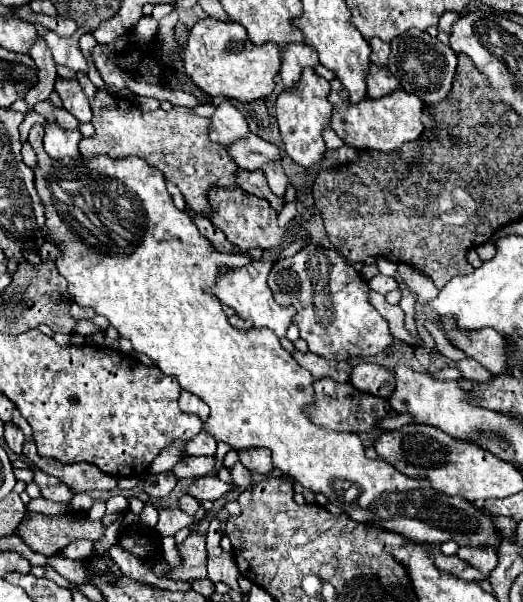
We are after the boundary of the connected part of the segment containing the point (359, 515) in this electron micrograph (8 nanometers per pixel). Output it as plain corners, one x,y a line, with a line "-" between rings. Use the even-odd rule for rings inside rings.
33,126
31,132
29,132
29,138
27,142
33,146
35,154
37,154
37,168
33,170
35,172
35,188
37,188
37,194
45,206
45,234
49,234
49,240
59,248
59,258
55,260
55,266
57,266
57,272
69,282
69,294
73,298
73,302
77,302
79,306
91,306
97,314
105,316
111,326
115,326
119,330
121,336
125,336
127,340
131,340
133,348
137,352
143,352
147,354
163,374
167,376
175,376
177,382
181,384
183,390
187,392
193,392
197,394
209,408
211,408
211,414
205,422
205,432
209,436
213,436
217,442
227,442
229,446
233,446
235,450
243,450
243,448
269,448
273,452
273,466
277,470
281,470
285,476
293,476
301,486
313,490
315,494
317,492
323,492
331,504
339,506
347,516
351,516
353,520
357,522
365,522
365,524
371,524
371,526
377,526
377,528
385,528
389,532
397,532
401,534
403,538
407,540
413,540
413,542
421,542
421,544
433,544
433,546
439,546
447,540
455,540
459,546
491,546
497,550
499,546
499,532
495,532
495,526
489,518
489,514
483,510
483,508
477,508
473,506
471,502
459,498
459,496
447,496
447,494
439,494
435,492
435,488
431,488
431,484
427,480
421,480
421,478
409,478
405,474
401,474
399,470
395,470
389,462
377,458
377,460
369,460
365,456
365,448
359,440
357,434
343,434
343,432
333,432
333,430
327,430
327,428
321,428
321,426
315,426
311,420
307,420
307,416
303,416
303,408
305,404
311,404
311,384
313,384
313,376
309,370
301,368
293,358
291,354
279,344
279,338
269,330
269,328
251,328
247,332
243,330
237,330
233,328
229,322
227,322
227,316
221,308
221,302
217,300
215,294
207,294
203,292
205,286
213,286
215,284
215,278
217,278
217,272
219,272
219,266
227,264
237,264
237,254
219,254
211,248
209,240
205,236
199,234
195,222
191,220
191,216
185,212
185,210
179,210
175,208
167,188
165,188
165,178
163,178
163,172
149,166
147,162
143,162
141,158
137,156
125,156
125,158
109,158
109,156
93,156
93,158
83,158
83,156
77,156
77,158
51,158
45,150
43,150
43,138
41,138
41,132
43,132
43,126

